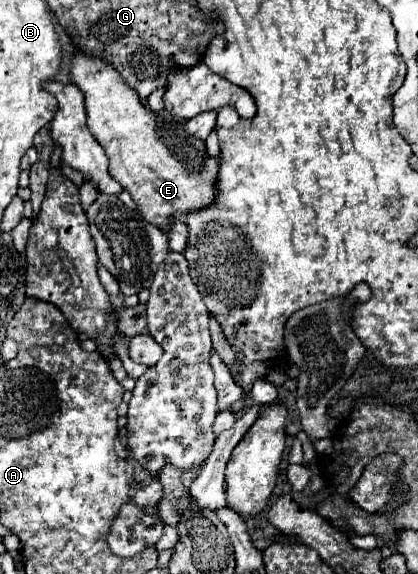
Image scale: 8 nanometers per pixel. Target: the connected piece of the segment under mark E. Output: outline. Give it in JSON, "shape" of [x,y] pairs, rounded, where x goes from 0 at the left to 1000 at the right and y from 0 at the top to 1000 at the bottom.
{"shape":[[[179,82],[165,117],[170,141],[203,162],[203,193],[208,193],[208,221],[222,232],[232,246],[242,246],[256,274],[261,274],[261,298],[266,308],[313,336],[328,371],[366,389],[371,395],[404,402],[409,382],[443,382],[447,371],[490,364],[510,357],[519,347],[519,305],[524,305],[524,274],[505,274],[495,267],[490,246],[476,239],[462,239],[443,228],[433,211],[395,207],[380,197],[356,193],[323,155],[313,155],[299,138],[266,117],[266,110],[251,110],[237,99],[218,99],[213,92]]]}

